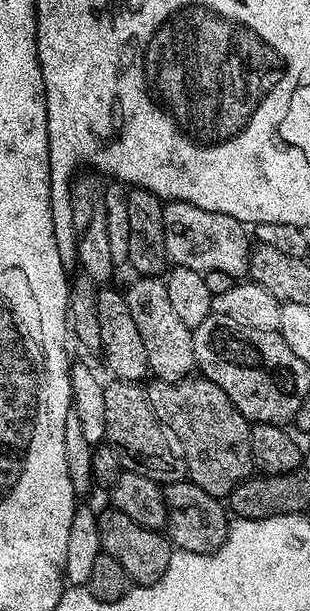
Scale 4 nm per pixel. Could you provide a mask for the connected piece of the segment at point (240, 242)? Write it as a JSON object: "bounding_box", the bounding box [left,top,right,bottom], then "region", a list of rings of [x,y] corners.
{"bounding_box":[162,202,250,280],"region":[[[168,202],[162,212],[162,225],[166,252],[175,265],[194,268],[201,274],[226,272],[234,280],[243,279],[248,274],[250,234],[244,231],[247,230],[245,223],[234,220],[234,216],[206,212],[206,208],[185,202]]]}

